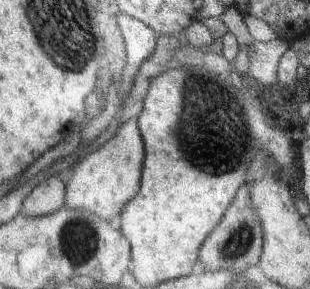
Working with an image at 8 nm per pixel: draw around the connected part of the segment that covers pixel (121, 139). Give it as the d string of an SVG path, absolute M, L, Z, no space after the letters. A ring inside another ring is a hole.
M138 122L125 124L115 138L107 141L83 158L75 165L72 177L66 183L66 207L73 211L91 211L95 216L105 219L111 224L117 225L127 204L139 194L142 189L142 170L146 160L146 144Z

